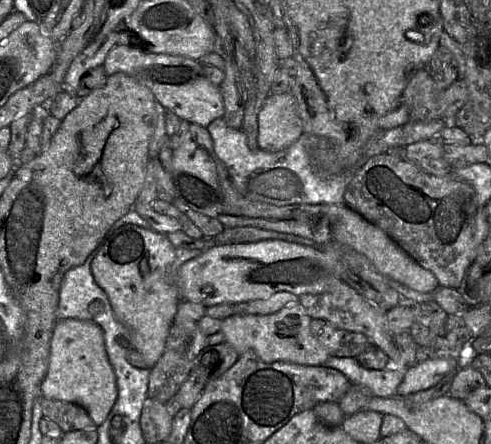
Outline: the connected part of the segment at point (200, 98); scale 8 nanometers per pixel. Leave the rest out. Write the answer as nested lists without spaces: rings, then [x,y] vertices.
[[[115,45],[108,52],[102,66],[107,76],[122,72],[140,81],[151,90],[155,100],[165,110],[175,113],[181,120],[207,128],[213,120],[224,116],[224,104],[220,87],[212,84],[202,74],[202,66],[197,60],[179,55],[153,54],[140,47]]]

